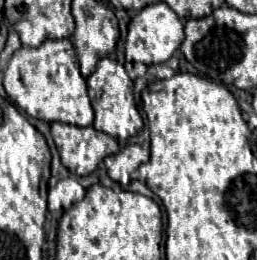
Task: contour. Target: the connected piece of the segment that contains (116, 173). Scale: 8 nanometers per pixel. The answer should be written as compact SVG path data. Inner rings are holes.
M127 145L123 151L107 157L105 167L107 167L109 177L125 187L125 185L129 185L131 175L137 171L137 167L141 163L145 163L147 159L149 159L147 149L143 149L141 145Z

